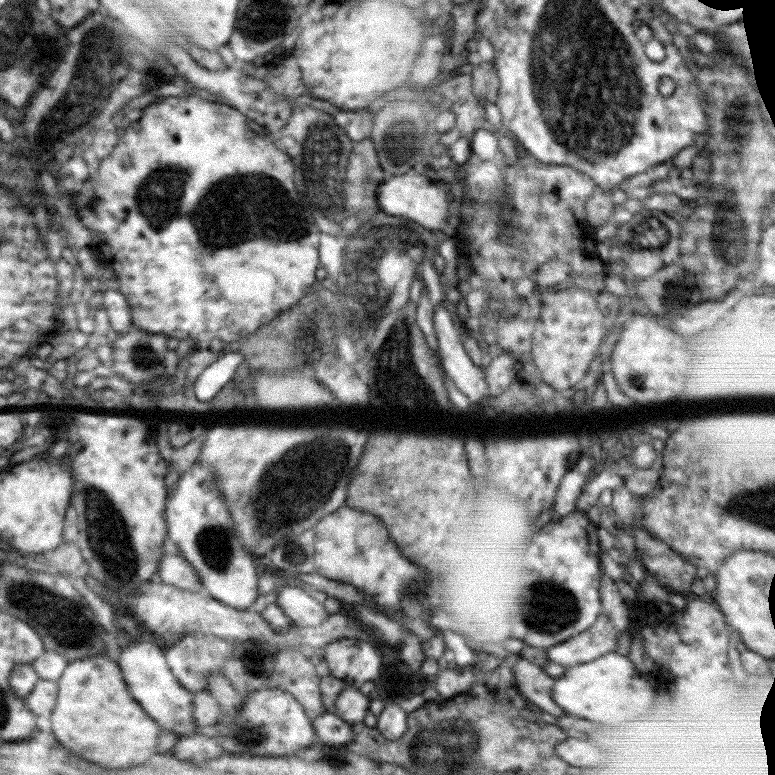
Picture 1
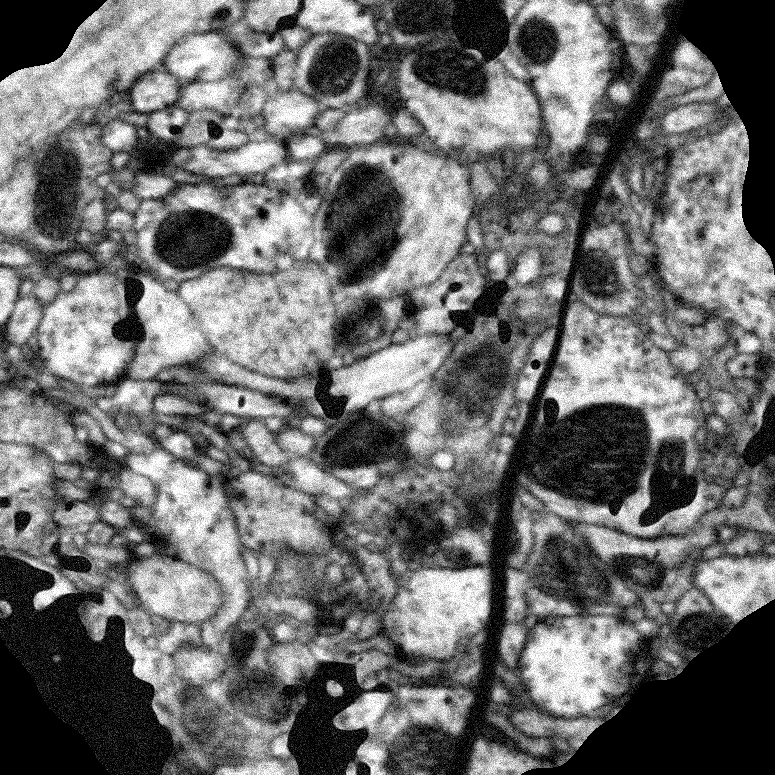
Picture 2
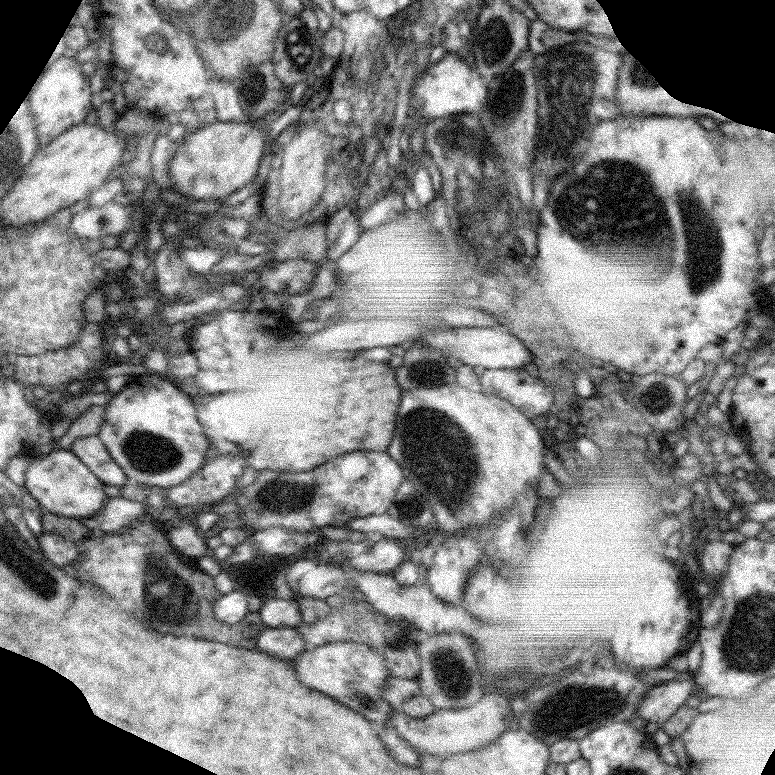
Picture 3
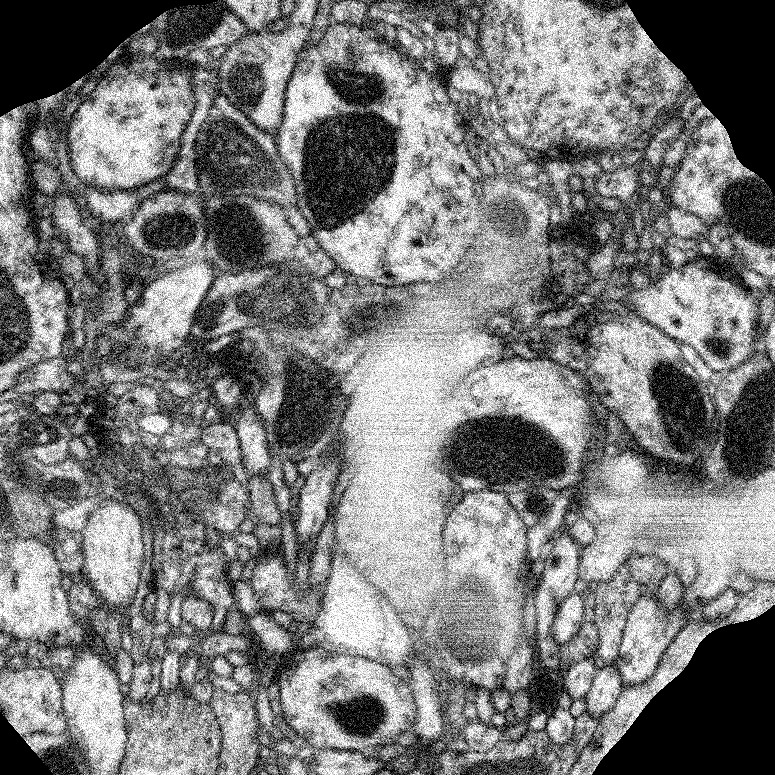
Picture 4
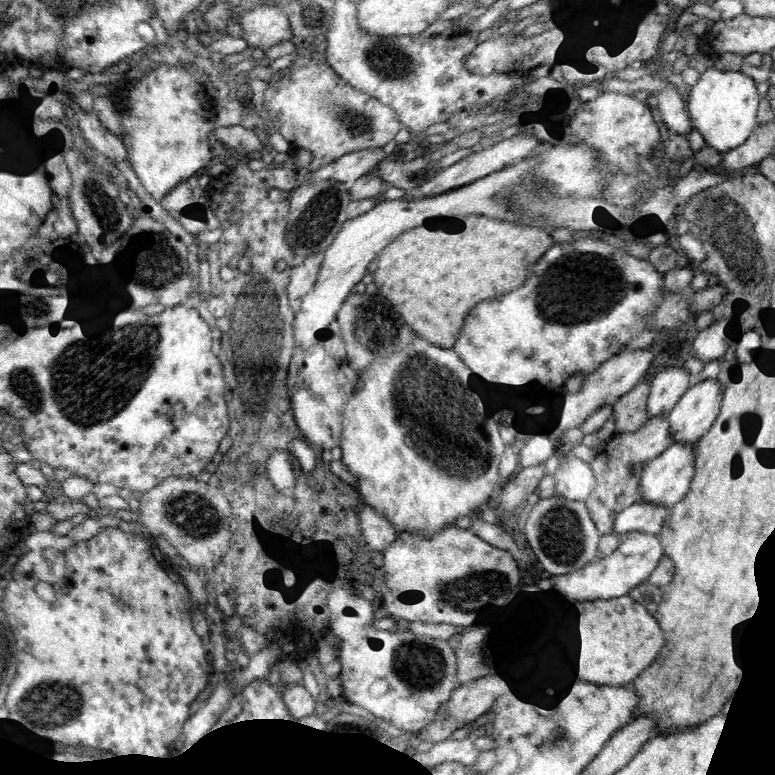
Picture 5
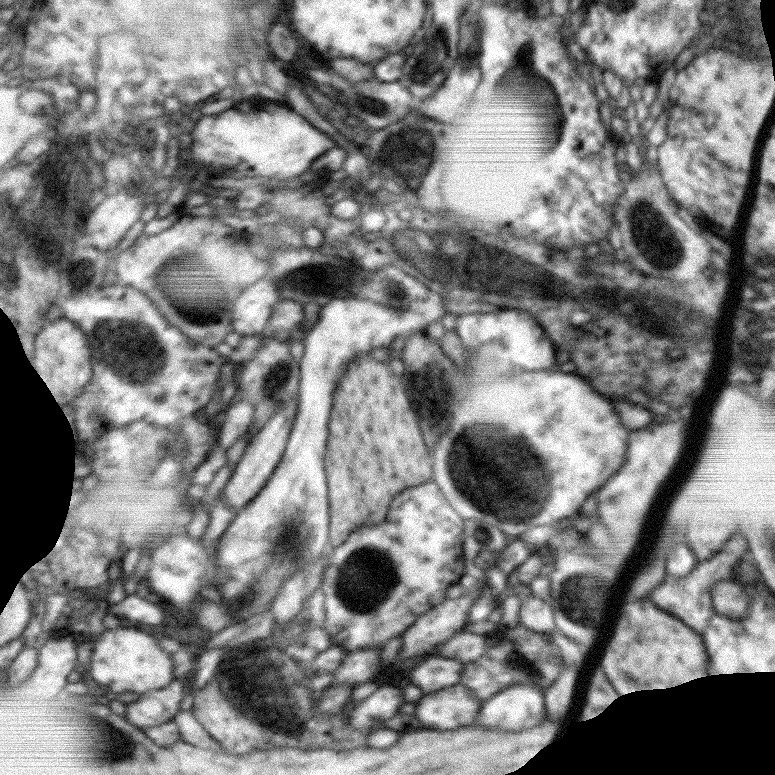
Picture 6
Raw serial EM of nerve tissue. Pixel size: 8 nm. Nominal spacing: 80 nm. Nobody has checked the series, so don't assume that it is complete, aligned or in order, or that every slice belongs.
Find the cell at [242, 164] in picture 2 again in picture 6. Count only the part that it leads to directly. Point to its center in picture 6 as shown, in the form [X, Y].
[435, 627]

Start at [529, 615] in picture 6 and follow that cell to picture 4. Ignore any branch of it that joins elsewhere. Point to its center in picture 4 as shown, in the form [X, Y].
[615, 543]

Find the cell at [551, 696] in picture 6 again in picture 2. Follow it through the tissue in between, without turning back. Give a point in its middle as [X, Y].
[251, 44]

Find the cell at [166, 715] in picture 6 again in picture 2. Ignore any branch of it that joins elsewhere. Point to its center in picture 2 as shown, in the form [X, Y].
[16, 255]

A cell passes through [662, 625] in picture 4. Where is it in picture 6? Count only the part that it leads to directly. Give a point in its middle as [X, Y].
[522, 707]

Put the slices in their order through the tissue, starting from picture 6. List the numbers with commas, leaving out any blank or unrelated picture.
6, 5, 2, 4, 3, 1

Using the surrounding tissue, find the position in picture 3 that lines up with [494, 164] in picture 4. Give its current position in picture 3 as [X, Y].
[703, 374]

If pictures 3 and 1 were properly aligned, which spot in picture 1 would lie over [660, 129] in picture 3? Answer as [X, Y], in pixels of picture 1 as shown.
[240, 129]

